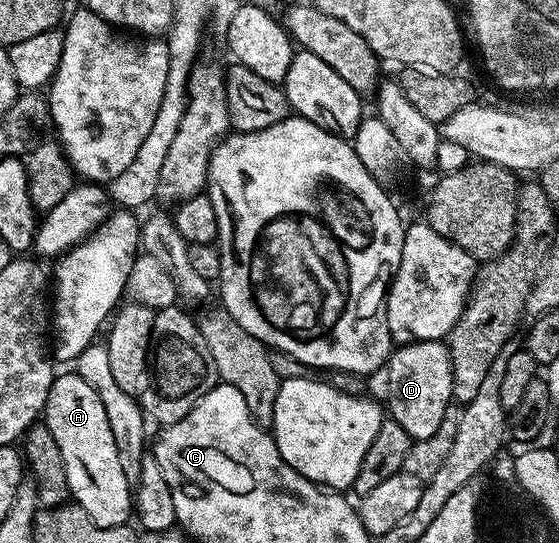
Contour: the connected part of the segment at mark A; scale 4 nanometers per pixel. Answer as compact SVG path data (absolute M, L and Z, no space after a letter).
M74 373L56 374L49 389L45 422L49 433L53 433L57 441L57 449L61 449L61 461L65 461L70 498L85 509L97 525L124 526L133 515L133 484L127 480L125 473L121 473L117 441L113 441L113 429L109 429L105 405L101 405L101 397L97 397L93 385Z

